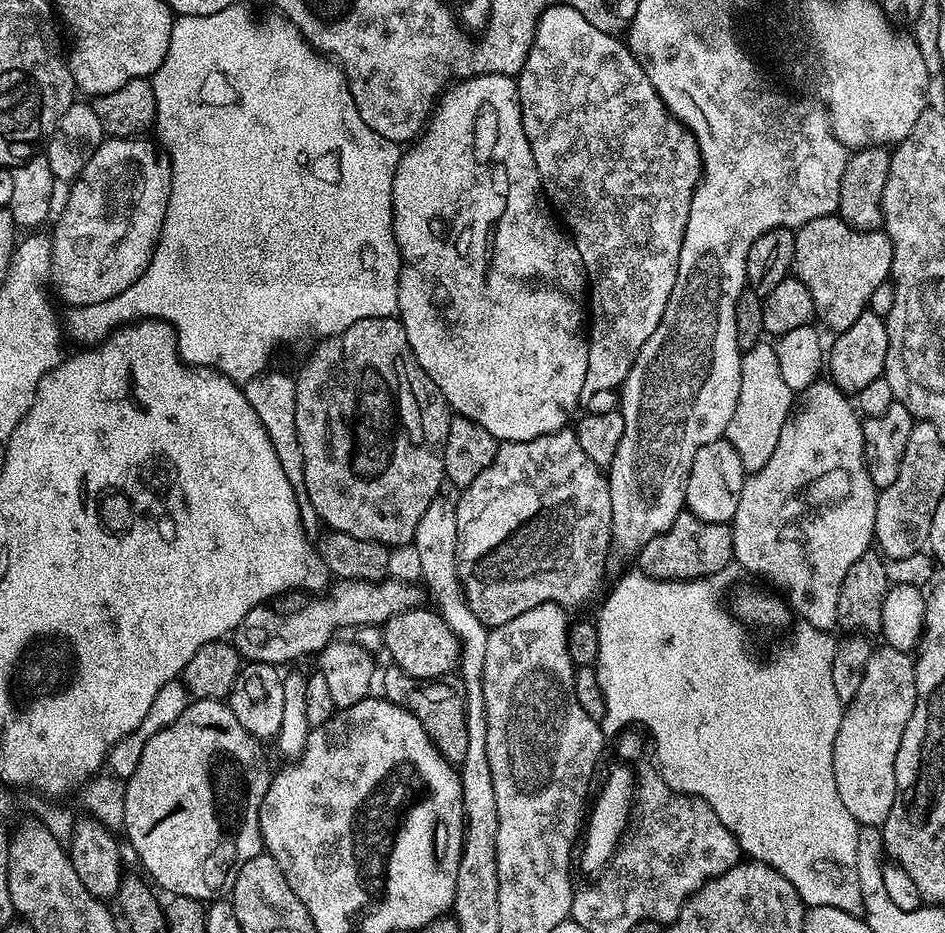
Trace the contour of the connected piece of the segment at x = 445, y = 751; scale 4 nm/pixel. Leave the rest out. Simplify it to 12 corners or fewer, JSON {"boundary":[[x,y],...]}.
{"boundary":[[384,672],[383,699],[422,722],[448,763],[466,758],[464,689]]}

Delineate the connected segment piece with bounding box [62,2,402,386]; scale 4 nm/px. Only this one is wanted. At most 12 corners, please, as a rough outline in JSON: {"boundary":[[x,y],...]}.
{"boundary":[[240,2],[150,78],[164,225],[100,344],[244,386],[397,315],[401,145]]}

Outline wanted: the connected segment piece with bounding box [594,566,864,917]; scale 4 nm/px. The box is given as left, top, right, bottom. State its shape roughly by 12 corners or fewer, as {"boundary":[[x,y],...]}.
{"boundary":[[735,567],[633,570],[594,616],[598,720],[641,724],[808,908],[863,917],[837,637],[768,661]]}

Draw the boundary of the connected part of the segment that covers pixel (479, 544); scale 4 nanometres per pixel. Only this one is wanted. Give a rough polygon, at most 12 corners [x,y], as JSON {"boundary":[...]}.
{"boundary":[[575,431],[504,442],[459,494],[457,570],[494,629],[573,610],[613,551]]}

